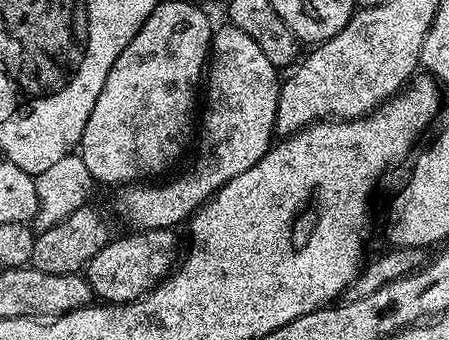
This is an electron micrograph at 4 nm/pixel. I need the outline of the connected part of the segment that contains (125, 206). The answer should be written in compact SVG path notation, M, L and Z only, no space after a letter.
M224 25L211 36L211 54L205 68L205 91L207 87L207 100L202 100L204 107L203 120L198 120L197 135L199 131L199 148L195 151L195 168L171 179L168 183L155 181L150 185L123 185L119 191L119 211L128 223L128 228L142 229L144 231L157 231L160 229L178 228L178 223L186 224L191 216L215 196L237 173L245 173L245 169L253 169L261 157L273 146L277 132L277 101L281 75L277 68L261 53L261 49L241 29Z

